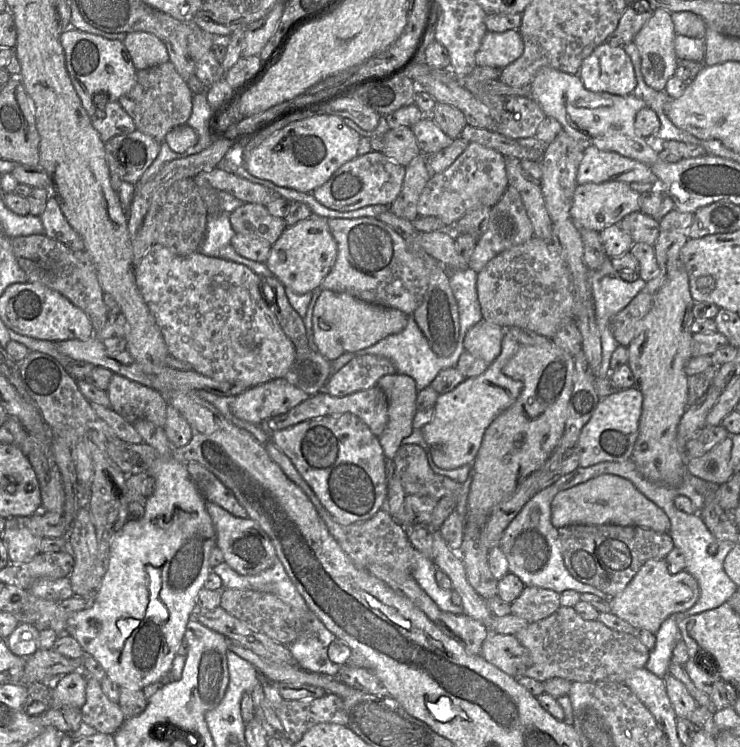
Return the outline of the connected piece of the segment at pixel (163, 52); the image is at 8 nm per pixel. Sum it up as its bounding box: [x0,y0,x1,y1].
[123,33,170,71]

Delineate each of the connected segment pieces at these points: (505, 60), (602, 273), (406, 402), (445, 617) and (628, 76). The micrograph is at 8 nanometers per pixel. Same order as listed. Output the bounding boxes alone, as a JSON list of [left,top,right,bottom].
[[476,30,524,69],[591,258,646,377],[376,373,418,461],[435,611,491,655],[578,41,637,96]]

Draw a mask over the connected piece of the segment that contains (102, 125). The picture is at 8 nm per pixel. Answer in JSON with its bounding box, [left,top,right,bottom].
[91,95,137,143]

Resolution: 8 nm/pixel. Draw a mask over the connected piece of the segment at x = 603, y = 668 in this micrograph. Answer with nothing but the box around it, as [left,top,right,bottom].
[515,606,650,684]

